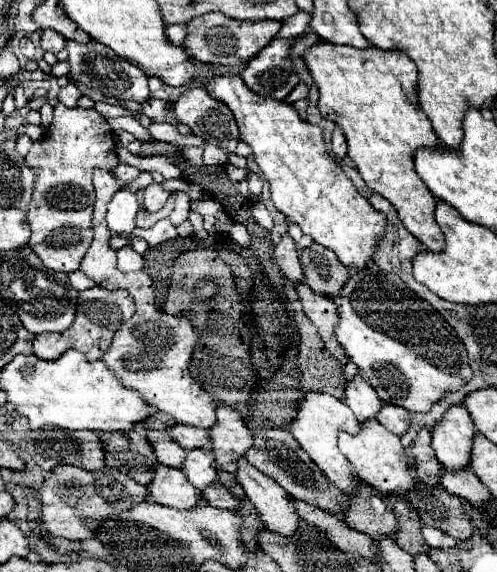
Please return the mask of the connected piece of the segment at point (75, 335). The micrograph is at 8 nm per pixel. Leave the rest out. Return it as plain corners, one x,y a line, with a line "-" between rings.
91,287
87,291
83,291
83,299
77,303
77,317
75,323
63,331
63,333
47,333
47,335
37,335
35,343
33,343
33,353
39,359
59,359
67,349
77,349
83,355
87,355
87,361
97,361
105,355
105,351
109,349
113,335
117,333
117,329
131,319
135,313
135,303
131,299
131,295
127,291
109,291
103,287

